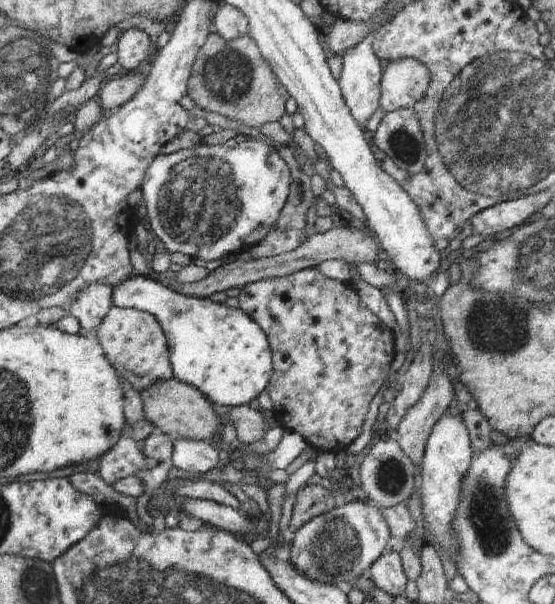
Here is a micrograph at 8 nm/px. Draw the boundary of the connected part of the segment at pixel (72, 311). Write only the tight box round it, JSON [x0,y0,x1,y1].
[67,283,112,332]

